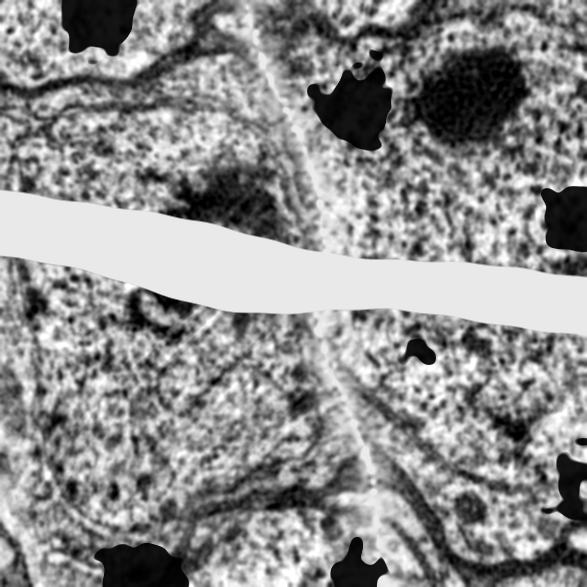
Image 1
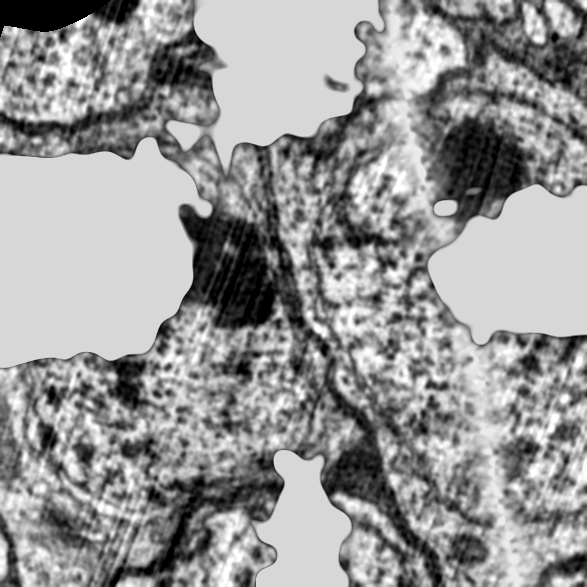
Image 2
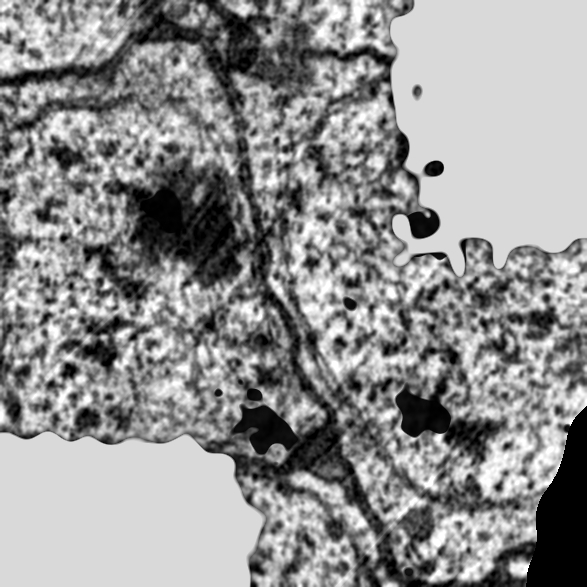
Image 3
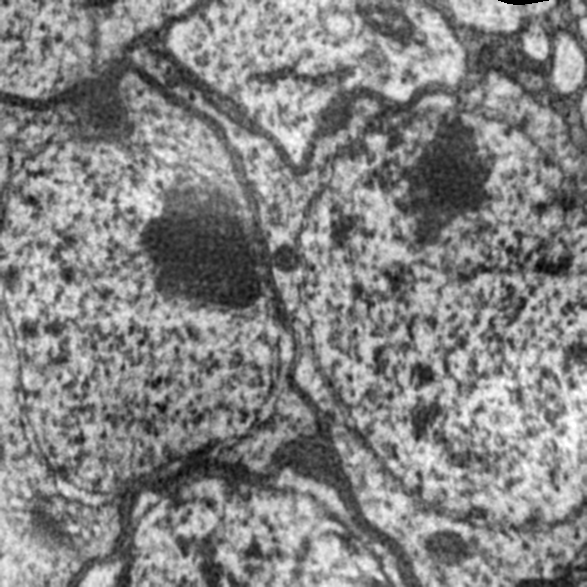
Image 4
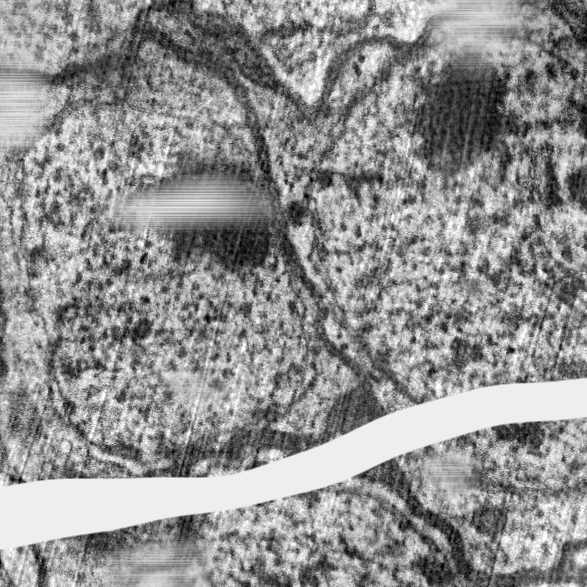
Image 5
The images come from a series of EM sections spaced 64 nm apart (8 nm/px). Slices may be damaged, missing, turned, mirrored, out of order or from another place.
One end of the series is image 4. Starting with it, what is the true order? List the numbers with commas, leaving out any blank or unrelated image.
4, 5, 2, 3, 1

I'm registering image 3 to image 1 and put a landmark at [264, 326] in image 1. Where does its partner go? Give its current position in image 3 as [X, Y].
[228, 282]

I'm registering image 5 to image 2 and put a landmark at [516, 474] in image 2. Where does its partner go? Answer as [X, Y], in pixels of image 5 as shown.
[535, 451]

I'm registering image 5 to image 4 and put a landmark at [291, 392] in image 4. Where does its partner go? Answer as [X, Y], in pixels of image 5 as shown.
[322, 350]

